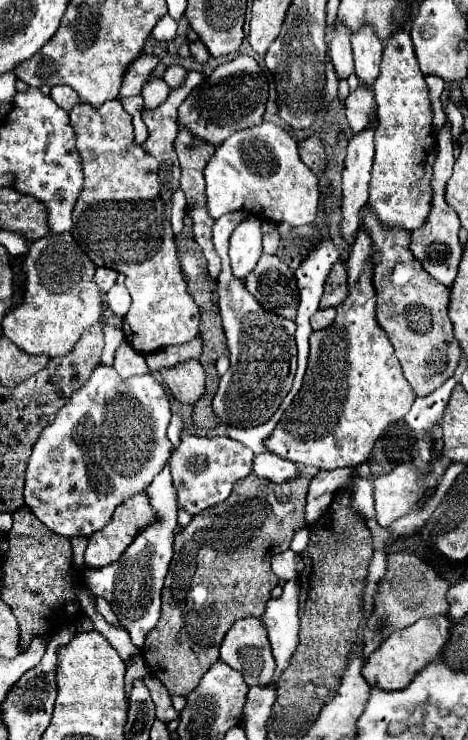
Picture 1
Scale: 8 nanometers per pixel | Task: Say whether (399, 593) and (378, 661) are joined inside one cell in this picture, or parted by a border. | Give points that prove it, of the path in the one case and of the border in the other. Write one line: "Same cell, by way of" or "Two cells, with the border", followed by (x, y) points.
Two cells, with the border (367, 658), (390, 635), (393, 635), (400, 629), (406, 629), (406, 627), (413, 625), (418, 619), (447, 615)

